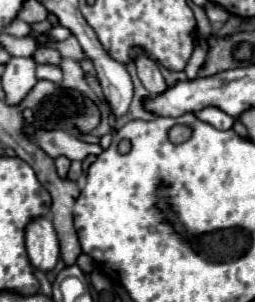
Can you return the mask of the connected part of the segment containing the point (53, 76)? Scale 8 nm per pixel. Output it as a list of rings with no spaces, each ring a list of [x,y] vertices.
[[[37,65],[37,79],[47,79],[57,87],[61,87],[63,75],[61,75],[61,69],[55,65]]]

